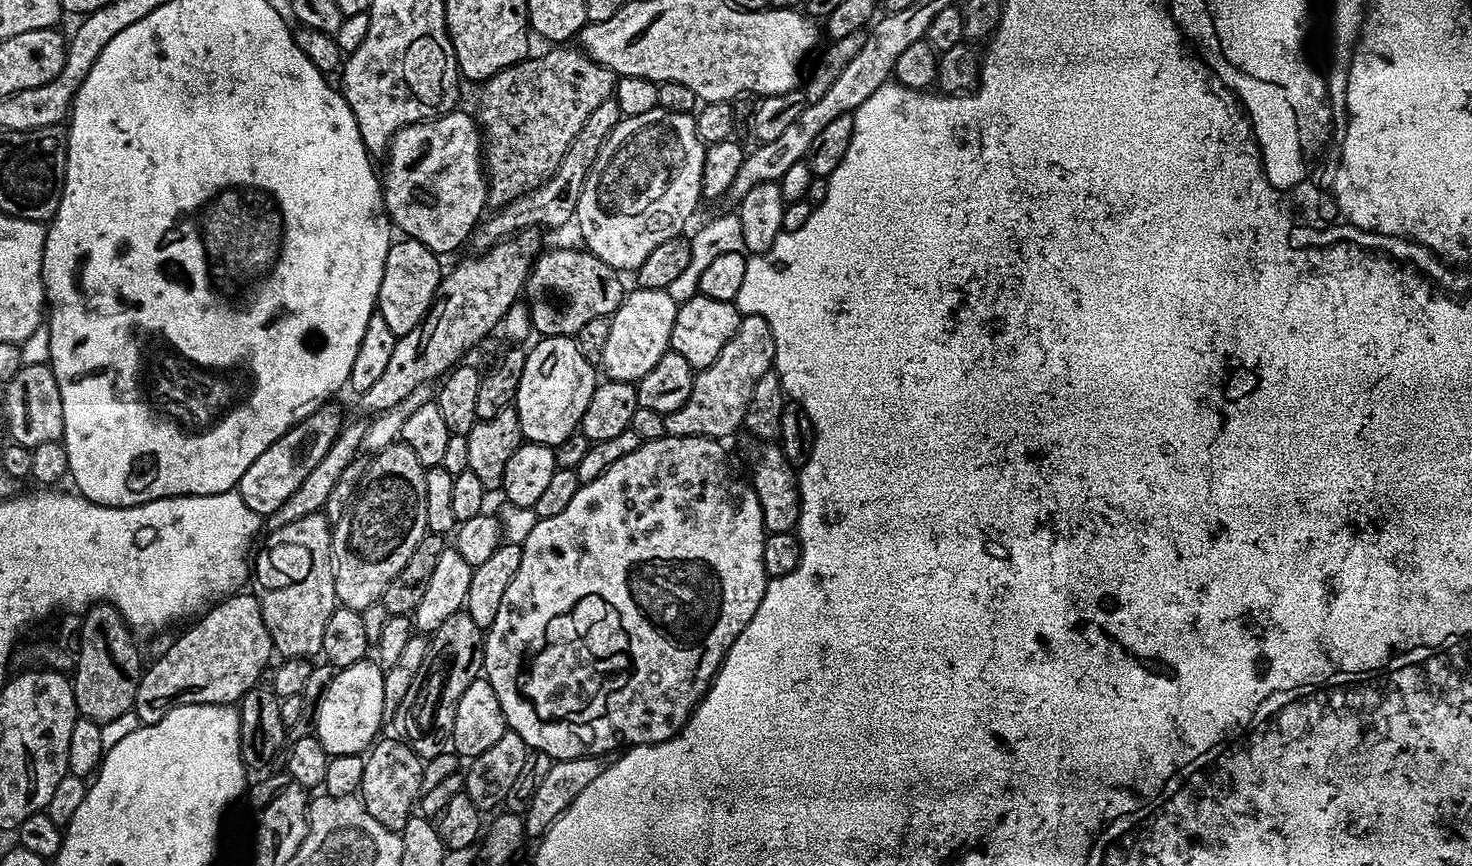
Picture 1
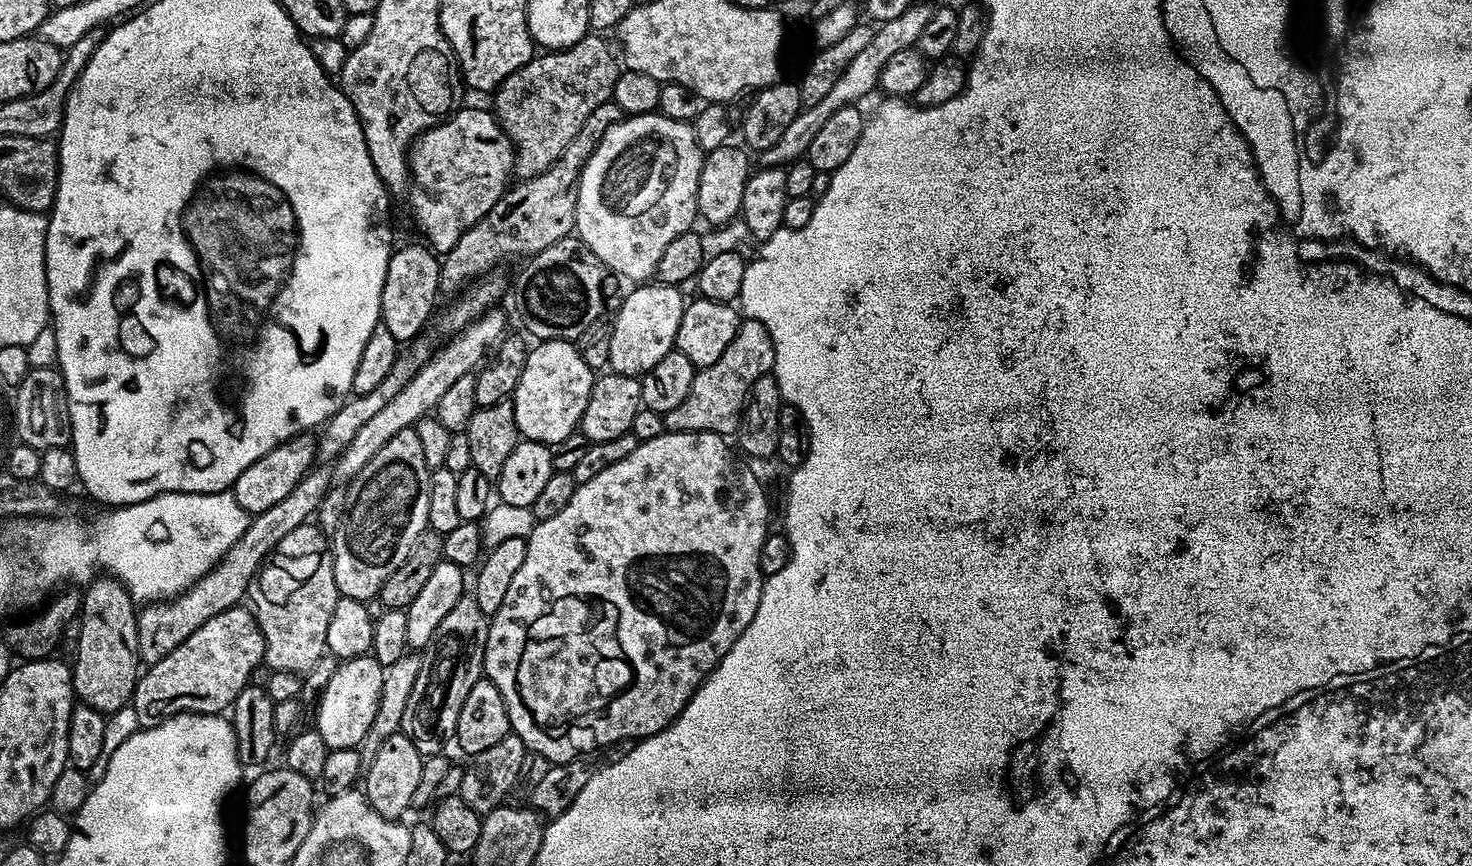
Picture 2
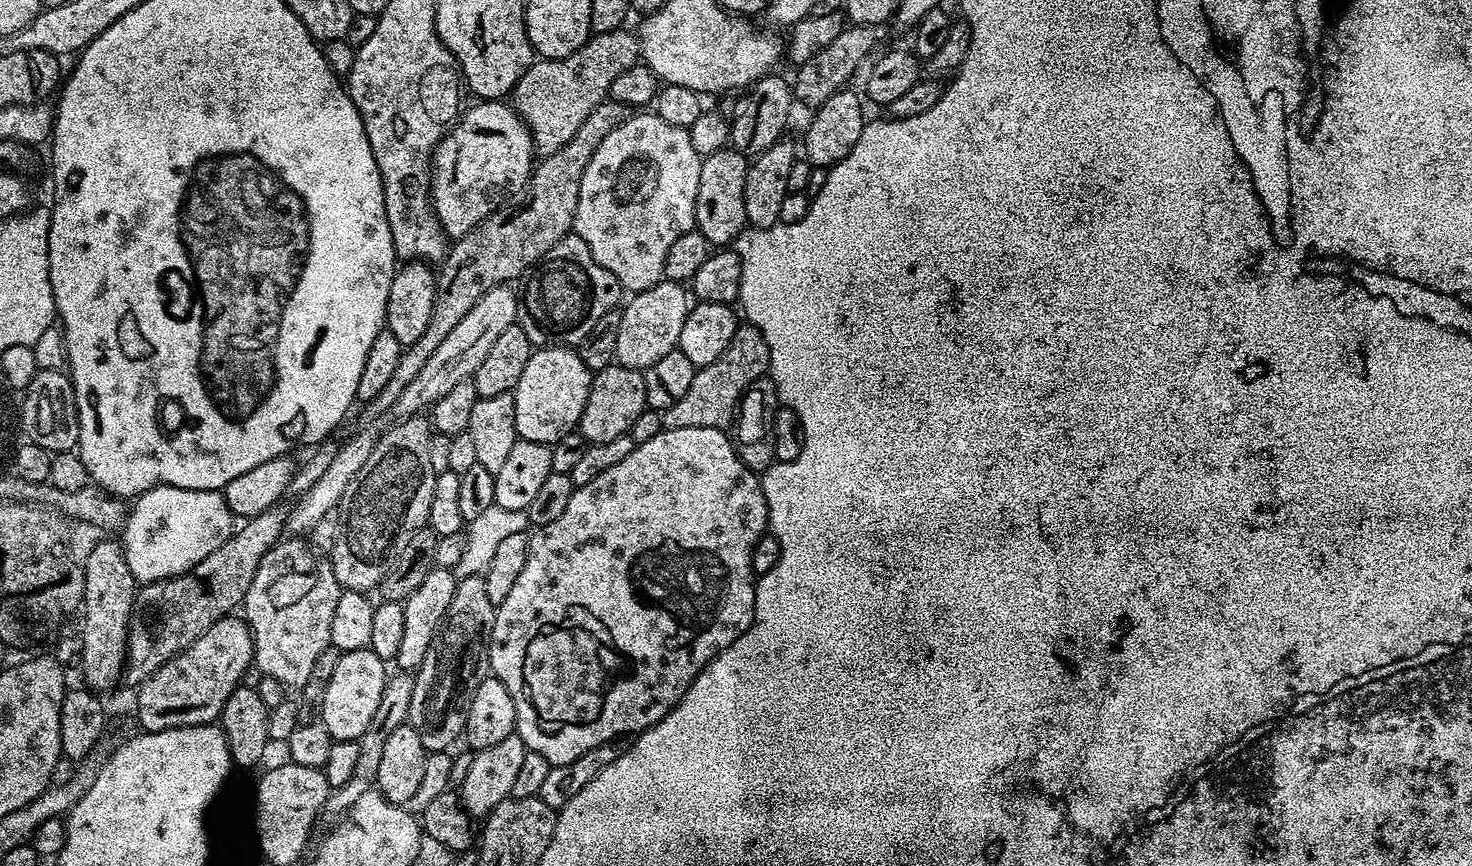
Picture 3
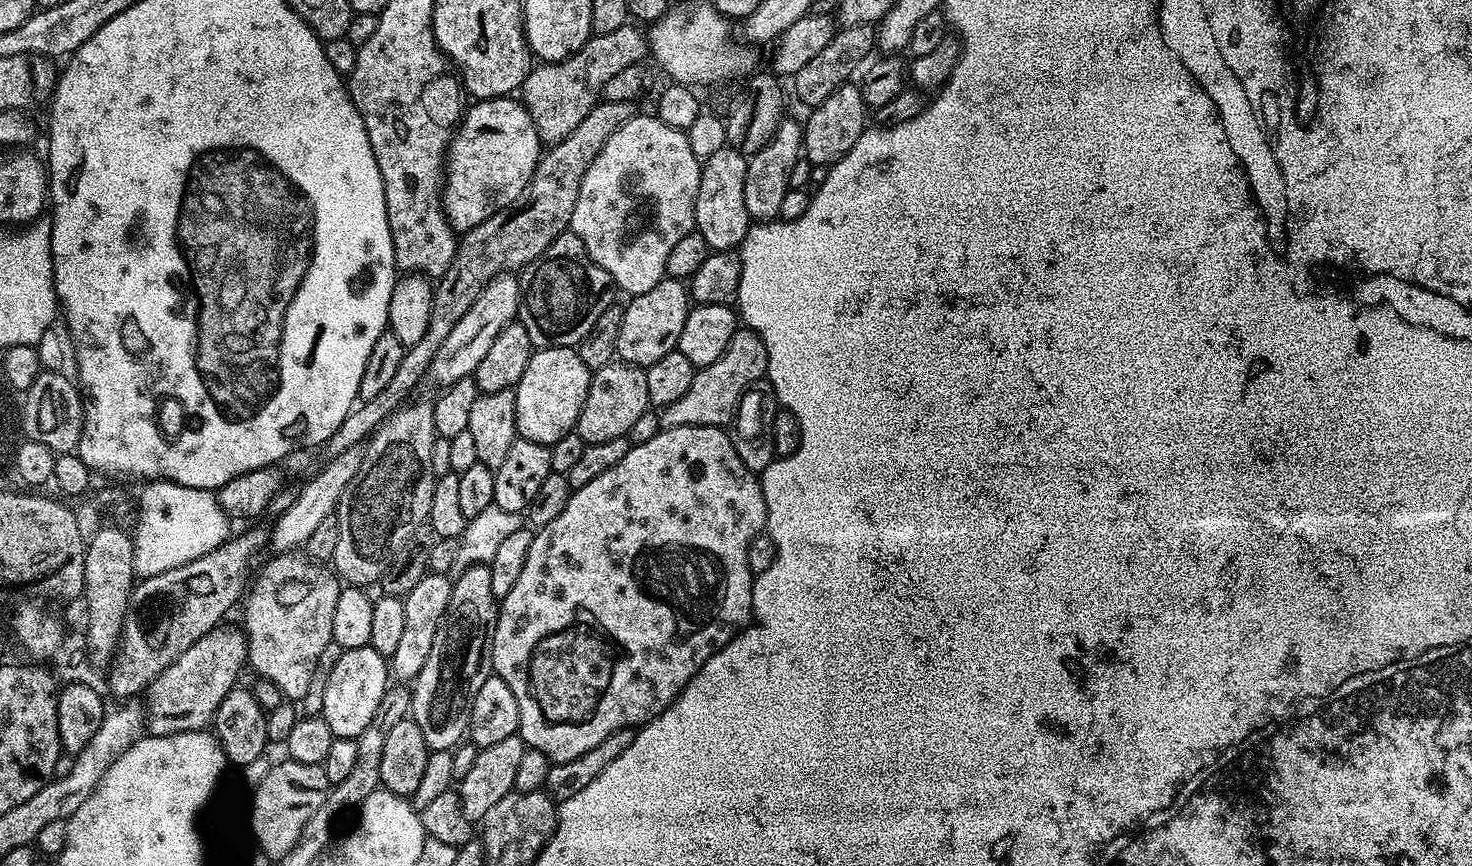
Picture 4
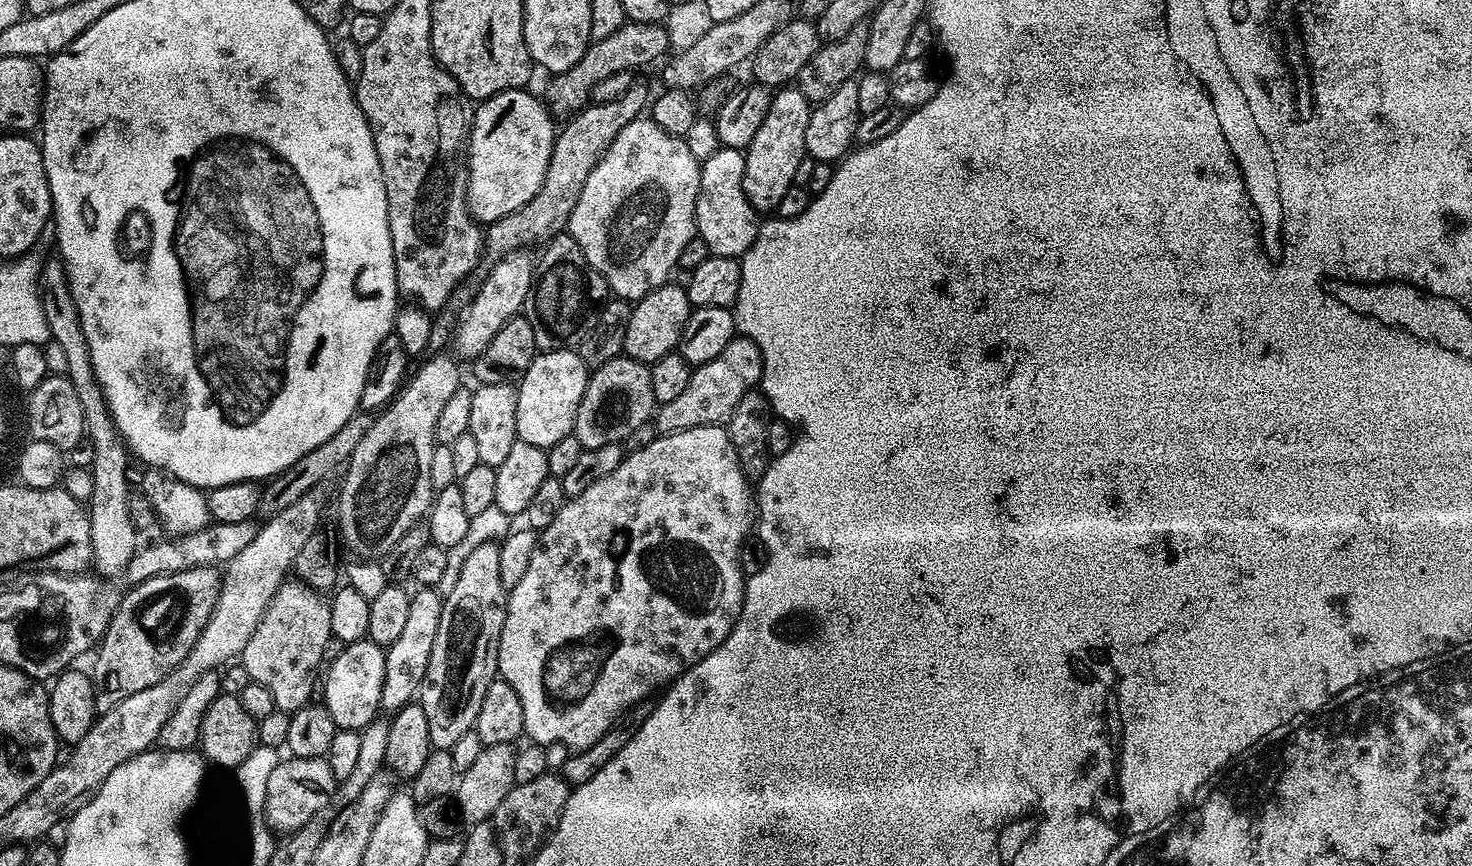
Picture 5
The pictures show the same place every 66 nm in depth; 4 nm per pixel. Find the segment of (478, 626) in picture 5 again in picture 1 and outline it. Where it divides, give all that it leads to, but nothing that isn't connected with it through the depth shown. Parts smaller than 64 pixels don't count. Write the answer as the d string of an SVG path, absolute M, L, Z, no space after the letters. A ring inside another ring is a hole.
M466 611L450 614L438 630L431 633L428 641L428 653L422 662L422 670L410 682L406 698L394 709L396 716L395 735L409 744L425 761L446 751L446 745L452 739L454 714L458 714L458 702L466 694L470 682L481 679L484 667L485 633L474 626L474 618Z

